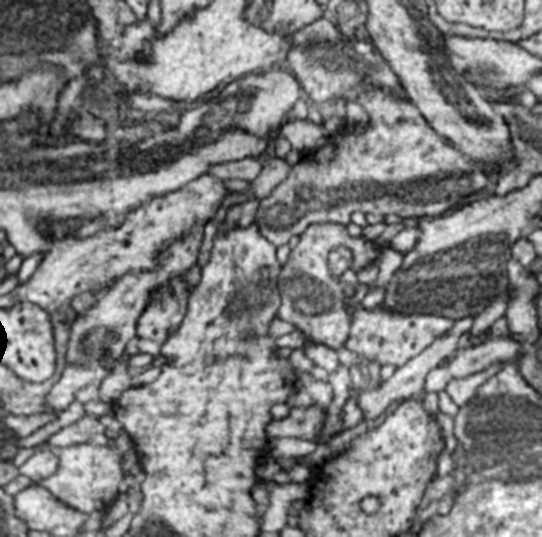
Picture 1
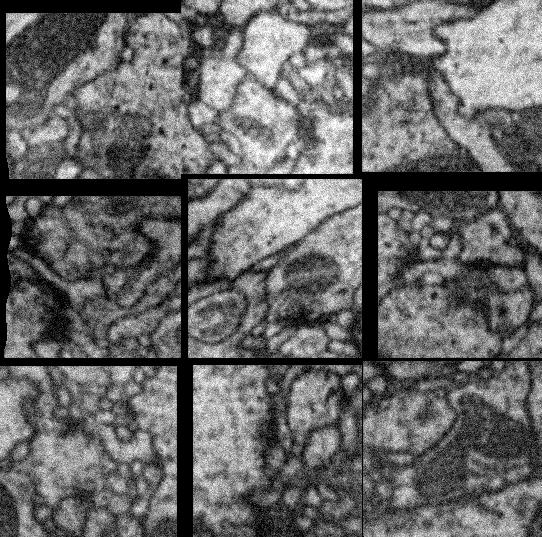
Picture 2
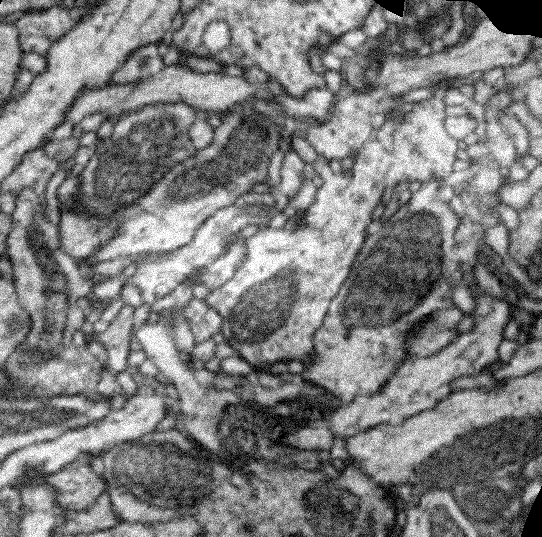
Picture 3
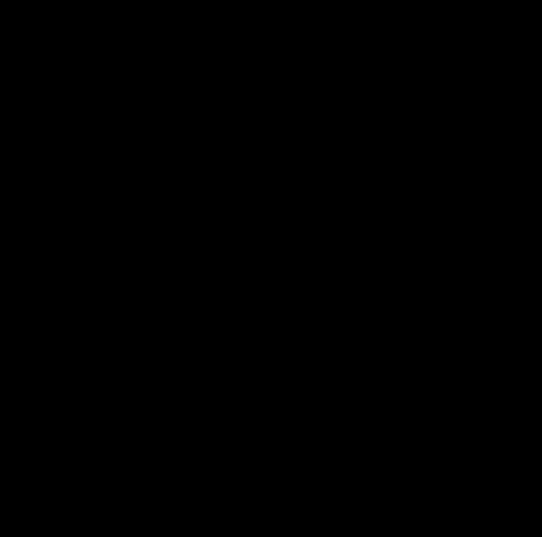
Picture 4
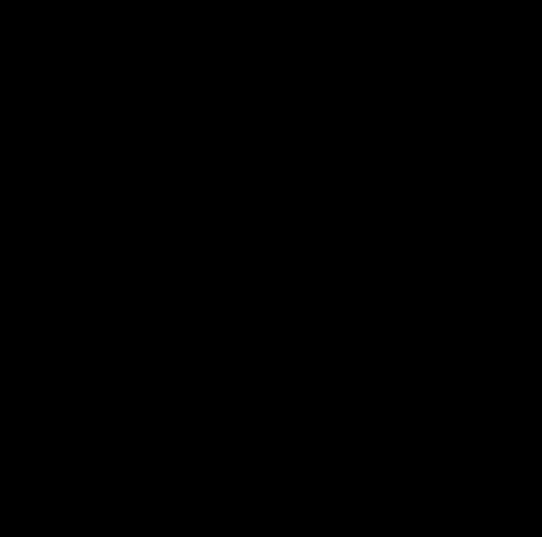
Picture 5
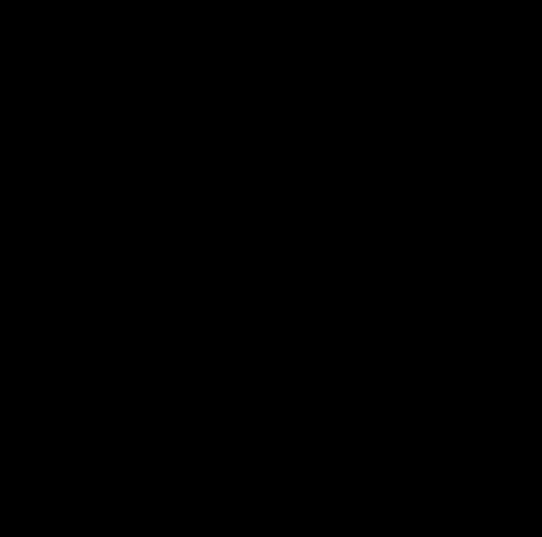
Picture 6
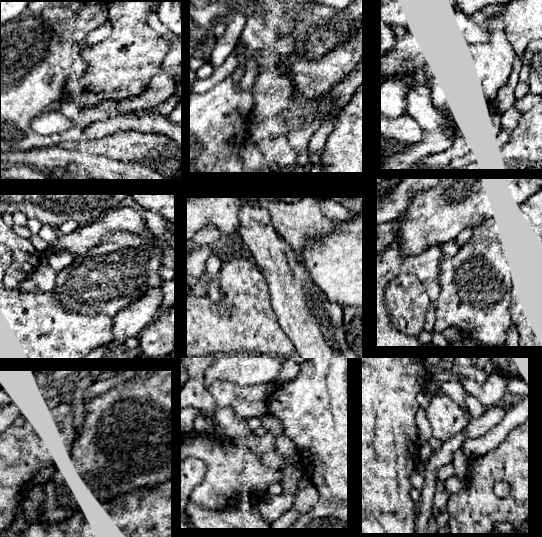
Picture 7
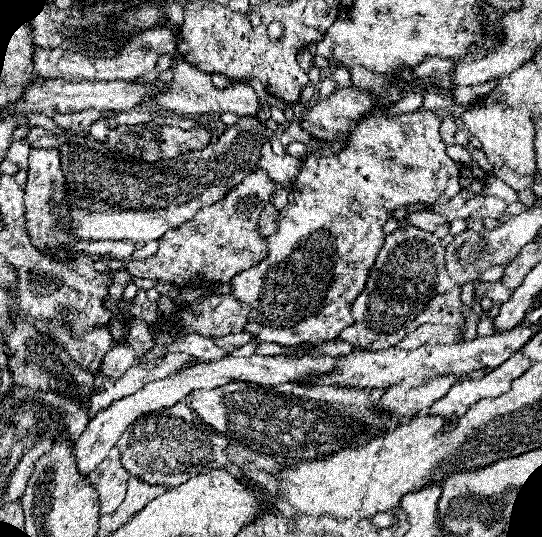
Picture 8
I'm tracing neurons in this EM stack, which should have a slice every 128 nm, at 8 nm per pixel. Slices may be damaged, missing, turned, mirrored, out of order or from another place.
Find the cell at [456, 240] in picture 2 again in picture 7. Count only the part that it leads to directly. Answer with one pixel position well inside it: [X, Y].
[61, 261]

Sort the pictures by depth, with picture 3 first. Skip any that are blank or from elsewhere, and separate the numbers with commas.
3, 8, 1, 7, 2

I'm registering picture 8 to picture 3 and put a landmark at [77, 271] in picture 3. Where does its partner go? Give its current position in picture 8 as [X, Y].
[93, 240]

